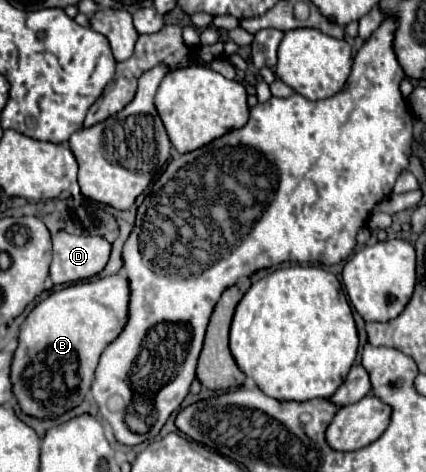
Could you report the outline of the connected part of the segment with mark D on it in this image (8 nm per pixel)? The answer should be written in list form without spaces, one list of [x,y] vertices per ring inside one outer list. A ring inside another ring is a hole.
[[[58,232],[52,236],[54,256],[50,278],[58,284],[70,284],[100,274],[110,258],[110,242],[102,236],[76,236]]]

